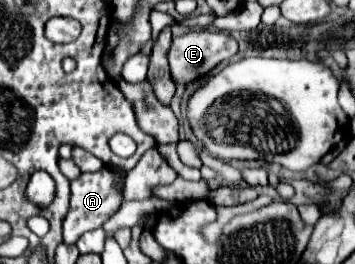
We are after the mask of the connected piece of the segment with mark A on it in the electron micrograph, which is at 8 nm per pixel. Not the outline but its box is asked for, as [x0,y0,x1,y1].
[64,166,120,244]

